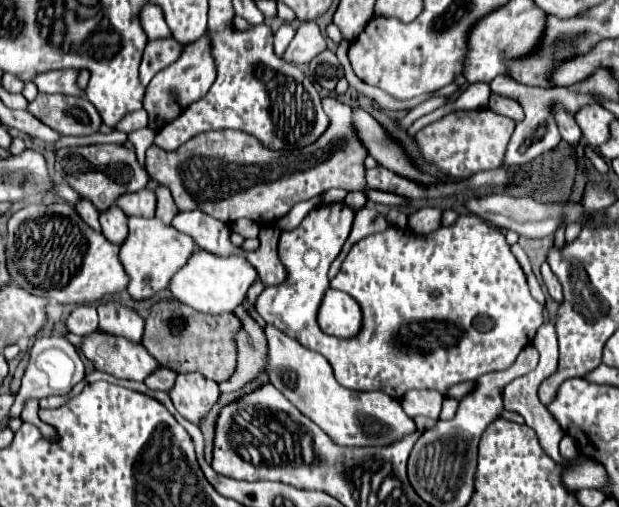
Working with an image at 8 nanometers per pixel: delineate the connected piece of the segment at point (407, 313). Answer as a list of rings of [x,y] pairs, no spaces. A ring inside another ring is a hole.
[[[344,203],[322,205],[312,209],[300,227],[284,231],[278,251],[288,277],[278,287],[266,287],[256,299],[260,317],[304,347],[324,355],[340,385],[354,391],[382,391],[396,401],[412,389],[438,391],[446,397],[448,389],[462,381],[508,369],[516,361],[516,355],[532,343],[536,329],[544,323],[544,305],[530,295],[524,271],[506,245],[504,233],[476,215],[462,215],[452,227],[440,227],[426,237],[412,235],[410,229],[390,227],[384,233],[374,233],[358,241],[344,259],[338,275],[330,281],[330,287],[352,295],[362,305],[362,331],[352,339],[322,333],[318,327],[318,309],[328,289],[328,269],[350,235],[354,215]]]

